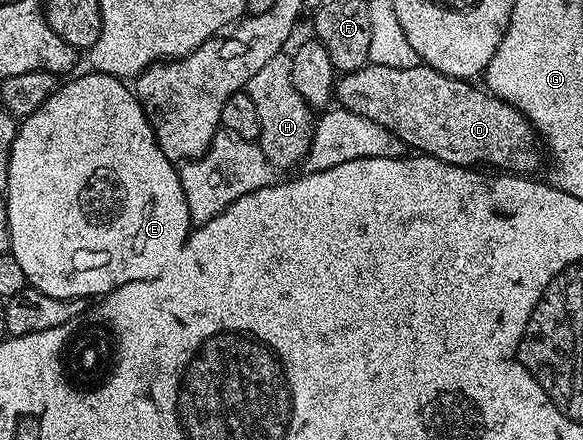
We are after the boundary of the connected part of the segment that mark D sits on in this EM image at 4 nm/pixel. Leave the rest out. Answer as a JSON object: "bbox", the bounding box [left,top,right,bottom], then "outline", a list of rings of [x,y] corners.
{"bbox":[335,63,542,175],"outline":[[[370,63],[359,71],[343,73],[336,78],[335,101],[340,108],[354,113],[360,120],[374,121],[387,127],[387,131],[395,134],[406,147],[426,157],[434,157],[452,165],[492,167],[494,170],[508,171],[513,175],[536,174],[536,169],[541,165],[542,146],[539,144],[539,134],[534,125],[506,101],[494,97],[484,88],[476,89],[473,85],[476,84],[459,77],[443,75],[424,63],[409,67]]]}

